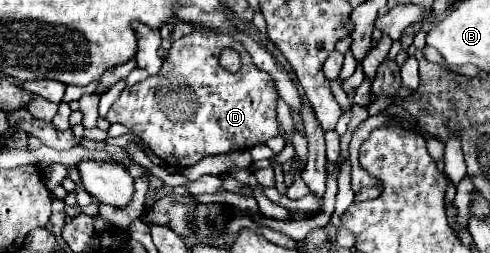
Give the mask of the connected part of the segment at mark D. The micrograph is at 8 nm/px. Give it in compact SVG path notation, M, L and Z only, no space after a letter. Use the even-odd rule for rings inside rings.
M195 29L193 33L175 41L157 75L147 77L133 87L125 87L119 99L111 105L107 121L131 127L133 133L143 139L155 155L159 155L167 165L179 169L191 167L207 155L229 155L233 151L243 151L253 145L265 143L267 139L279 135L277 93L271 75L251 63L251 57L249 53L245 53L241 43L205 29ZM227 47L235 49L241 55L241 69L237 73L229 73L219 63L219 55Z

